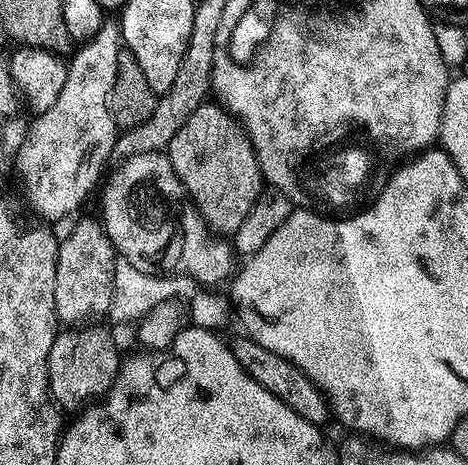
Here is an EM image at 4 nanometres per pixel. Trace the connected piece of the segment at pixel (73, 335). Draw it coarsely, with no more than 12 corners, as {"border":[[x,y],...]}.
{"border":[[109,328],[60,330],[49,349],[47,389],[78,412],[119,375]]}

